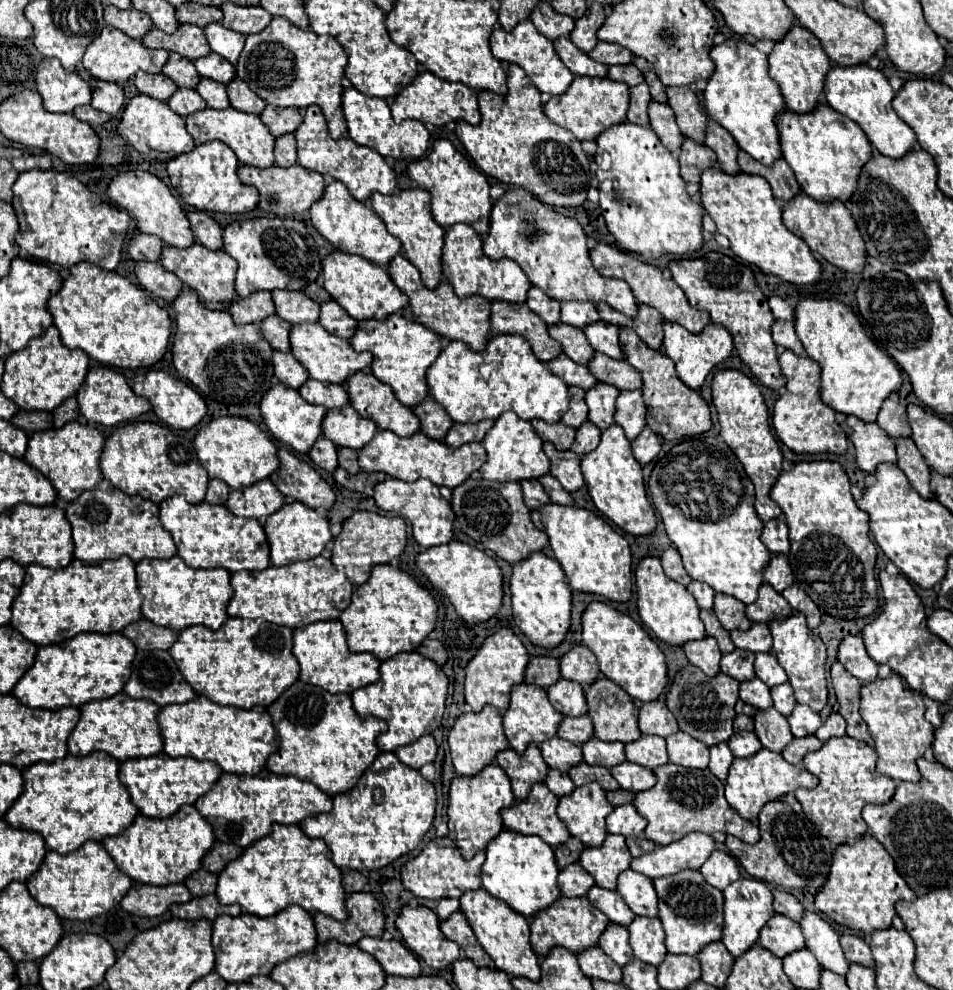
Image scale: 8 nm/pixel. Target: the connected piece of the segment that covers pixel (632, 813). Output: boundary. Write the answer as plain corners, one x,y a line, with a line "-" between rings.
624,804
614,808
606,824
610,834
622,834
622,836
642,836
646,828
646,820
638,814
634,804

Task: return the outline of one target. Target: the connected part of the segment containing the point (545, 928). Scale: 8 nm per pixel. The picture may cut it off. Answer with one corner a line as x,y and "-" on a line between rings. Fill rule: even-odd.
562,896
552,908
546,908
532,918
530,942
532,942
534,952
542,958
548,956
552,946
562,946
574,954
580,954
580,950
588,950
592,946
598,946
598,940
600,940
600,936
608,924
610,924
608,916
602,914
600,910
592,908
588,898
566,898
566,896

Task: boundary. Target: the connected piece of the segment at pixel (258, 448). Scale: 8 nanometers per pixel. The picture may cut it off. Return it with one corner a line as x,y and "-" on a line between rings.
234,416
214,418
206,426
202,426
202,430
196,434
194,446
210,478
226,482
232,490
240,490
250,484
256,484
258,480
266,480
280,468
276,444
258,424
246,418
234,418

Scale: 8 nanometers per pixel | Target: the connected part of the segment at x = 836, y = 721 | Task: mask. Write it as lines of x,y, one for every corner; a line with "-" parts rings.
830,714
828,720
816,732
816,738
822,740
822,742
826,742
834,736
846,736
846,722
840,714

